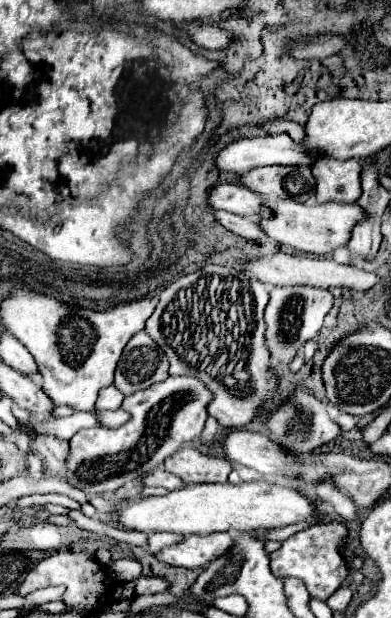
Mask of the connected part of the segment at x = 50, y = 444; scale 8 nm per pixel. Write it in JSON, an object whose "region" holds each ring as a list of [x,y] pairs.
{"region":[[[43,437],[47,449],[65,465],[67,463],[67,457],[69,457],[69,441],[61,441],[61,439],[55,439],[55,437]]]}

